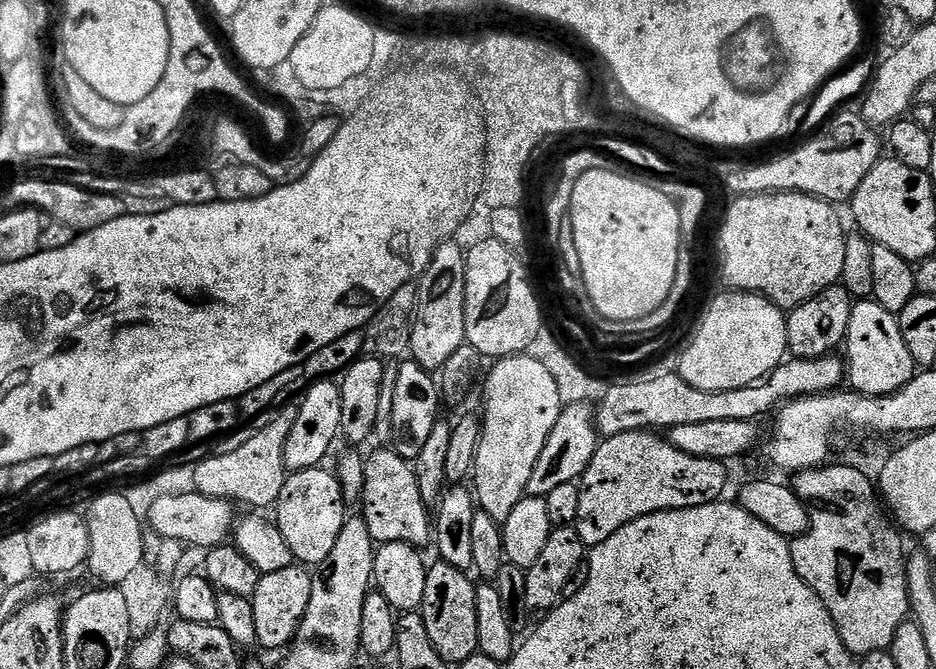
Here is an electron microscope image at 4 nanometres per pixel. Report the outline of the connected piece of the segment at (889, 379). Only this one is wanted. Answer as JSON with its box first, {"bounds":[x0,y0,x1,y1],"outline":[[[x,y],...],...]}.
{"bounds":[842,298,918,396],"outline":[[[860,298],[853,303],[842,352],[846,357],[847,383],[851,391],[860,392],[864,396],[894,394],[911,382],[918,371],[918,366],[914,358],[910,358],[910,350],[902,339],[897,313],[882,310],[882,306],[878,306],[878,302],[871,298]]]}

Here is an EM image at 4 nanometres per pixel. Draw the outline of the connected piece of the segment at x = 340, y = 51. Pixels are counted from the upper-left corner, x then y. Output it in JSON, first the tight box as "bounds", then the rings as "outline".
{"bounds":[291,7,378,90],"outline":[[[321,7],[314,26],[306,30],[302,42],[298,42],[298,46],[294,46],[292,51],[291,62],[299,81],[310,90],[335,90],[340,86],[345,86],[352,78],[365,75],[369,71],[367,68],[371,66],[372,59],[378,56],[375,32],[376,28],[373,25],[368,25],[358,13],[351,12],[348,8]]]}

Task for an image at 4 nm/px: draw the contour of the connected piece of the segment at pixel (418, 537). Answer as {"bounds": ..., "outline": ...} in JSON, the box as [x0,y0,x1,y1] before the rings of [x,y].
{"bounds":[362,446,434,549],"outline":[[[385,446],[377,452],[372,452],[363,461],[365,484],[362,499],[362,515],[366,526],[370,530],[373,541],[377,545],[390,542],[406,542],[416,548],[423,549],[424,543],[431,541],[434,536],[434,520],[430,515],[430,505],[422,498],[422,490],[418,490],[418,478],[415,467],[404,460],[391,447]]]}

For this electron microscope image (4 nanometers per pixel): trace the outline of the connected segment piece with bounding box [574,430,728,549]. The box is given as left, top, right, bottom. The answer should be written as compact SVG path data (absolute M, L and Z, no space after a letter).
M652 430L623 432L601 439L594 458L580 477L576 533L589 549L594 549L610 534L646 514L666 510L686 510L717 503L724 492L728 472L718 460L694 458L678 450L663 435Z

